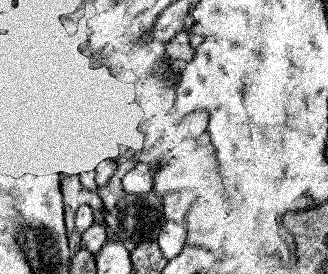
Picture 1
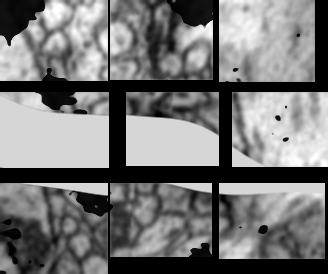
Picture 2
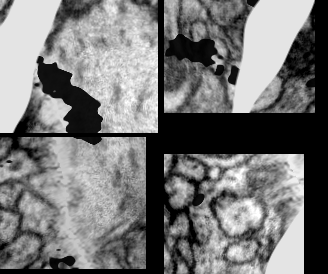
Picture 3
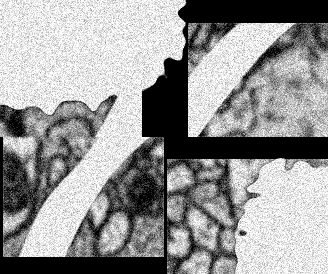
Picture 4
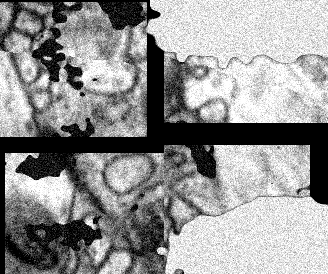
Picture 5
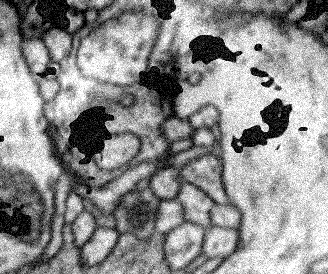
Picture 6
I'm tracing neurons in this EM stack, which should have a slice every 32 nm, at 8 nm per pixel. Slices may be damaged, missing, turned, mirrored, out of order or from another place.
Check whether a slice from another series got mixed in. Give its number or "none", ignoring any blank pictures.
none

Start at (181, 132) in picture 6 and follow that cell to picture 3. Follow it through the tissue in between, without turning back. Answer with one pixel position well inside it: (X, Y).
(3, 147)

